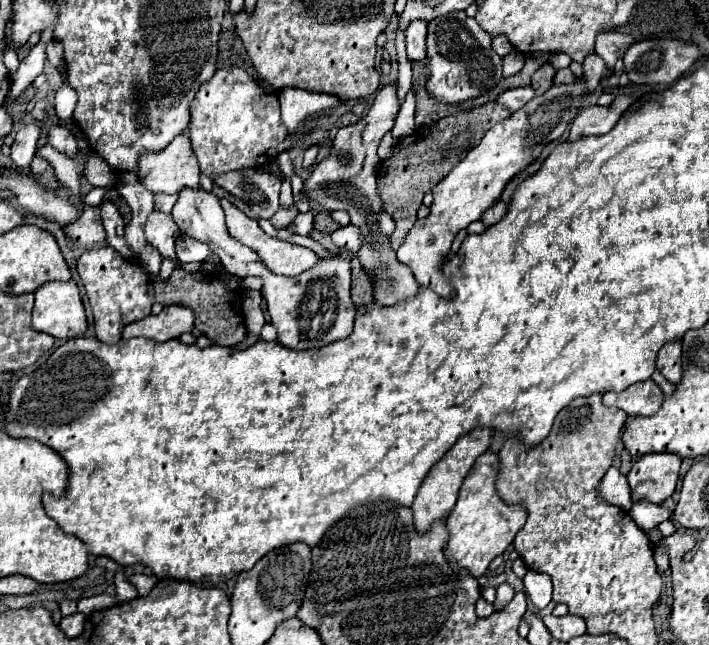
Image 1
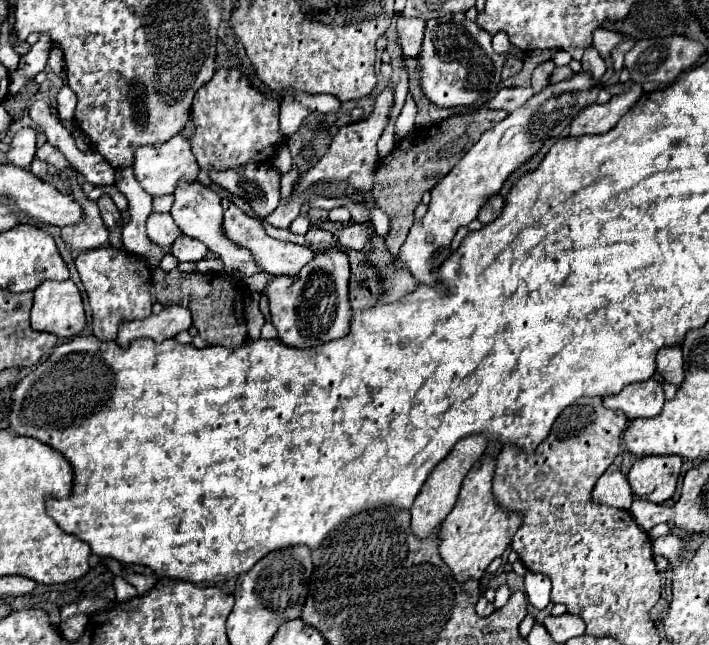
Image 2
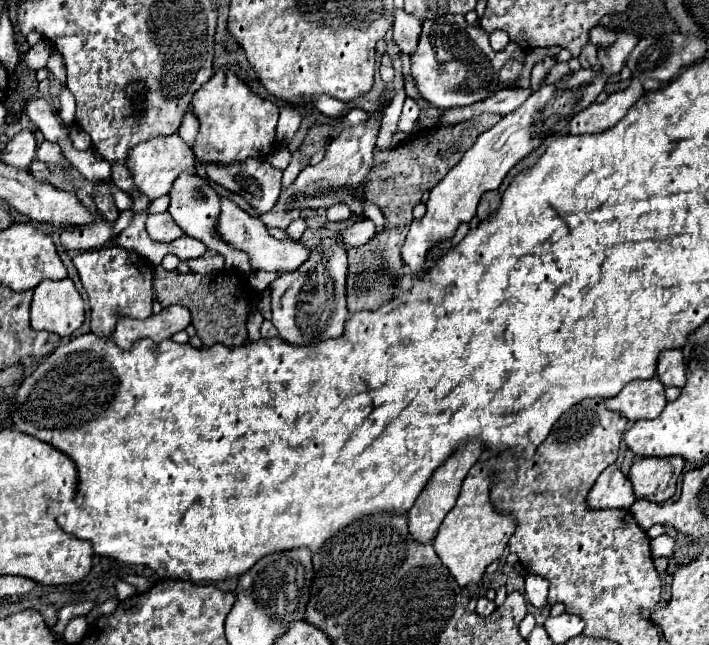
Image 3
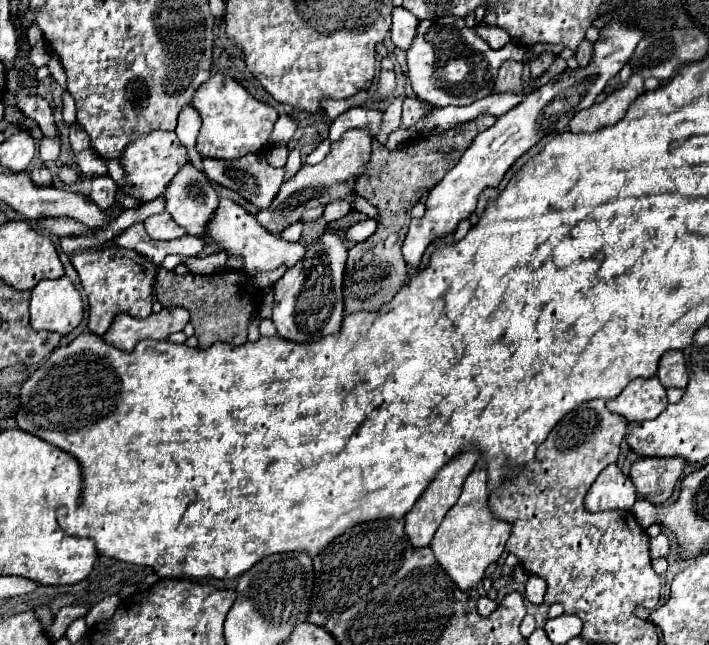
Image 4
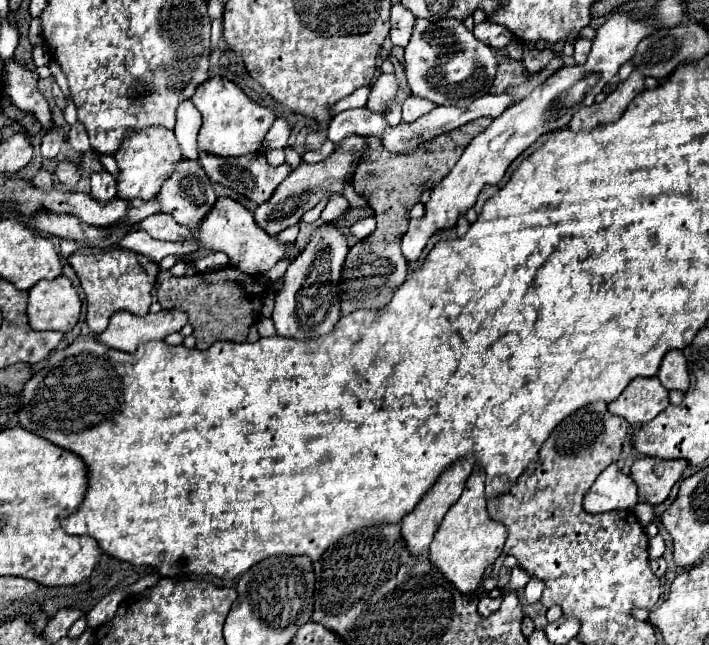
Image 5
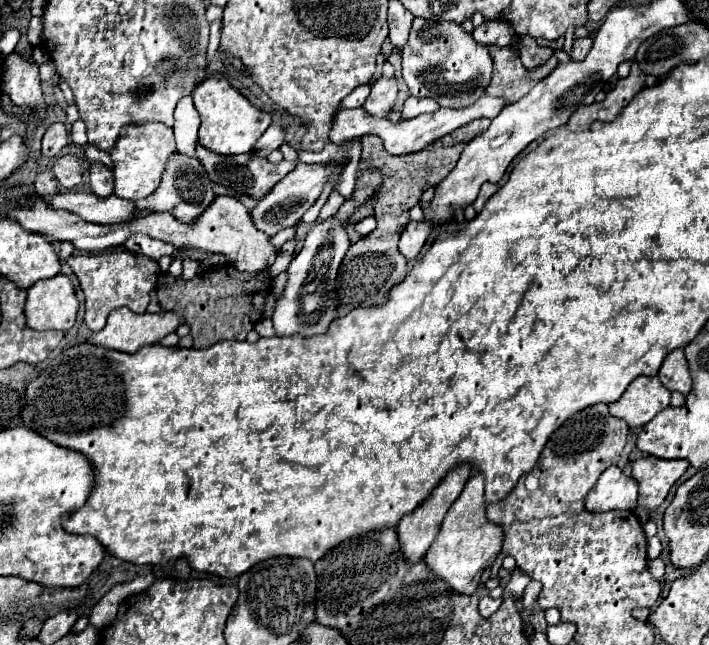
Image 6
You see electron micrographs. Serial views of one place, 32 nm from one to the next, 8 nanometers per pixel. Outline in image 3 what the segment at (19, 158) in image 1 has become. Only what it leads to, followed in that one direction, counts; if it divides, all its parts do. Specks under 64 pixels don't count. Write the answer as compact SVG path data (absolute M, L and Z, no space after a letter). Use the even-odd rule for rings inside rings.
M24 128L20 130L6 146L4 150L4 158L2 162L4 164L10 164L14 168L22 168L22 170L28 170L30 162L34 160L36 156L36 138L34 138L34 130L30 128Z

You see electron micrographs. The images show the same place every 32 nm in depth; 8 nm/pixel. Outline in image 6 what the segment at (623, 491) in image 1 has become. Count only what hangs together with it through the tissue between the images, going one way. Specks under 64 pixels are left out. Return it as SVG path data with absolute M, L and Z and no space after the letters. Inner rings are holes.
M618 466L606 468L598 484L586 496L586 508L590 512L608 510L634 510L638 496L638 484L634 478L626 476Z

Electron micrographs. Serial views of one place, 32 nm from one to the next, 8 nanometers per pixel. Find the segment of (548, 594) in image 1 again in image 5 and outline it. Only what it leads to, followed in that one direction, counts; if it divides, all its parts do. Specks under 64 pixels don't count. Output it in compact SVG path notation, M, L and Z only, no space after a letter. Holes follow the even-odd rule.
M530 578L530 582L524 588L524 600L530 602L530 604L538 602L540 596L542 596L542 590L544 590L544 582L536 580L536 578Z

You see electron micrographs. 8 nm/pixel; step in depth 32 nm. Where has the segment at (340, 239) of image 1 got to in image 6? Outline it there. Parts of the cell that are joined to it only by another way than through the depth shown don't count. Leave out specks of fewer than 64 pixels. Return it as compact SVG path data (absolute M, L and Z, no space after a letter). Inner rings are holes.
M374 216L364 218L364 220L360 220L360 222L354 226L354 230L356 230L358 236L368 236L374 228L376 228L376 218L374 218Z

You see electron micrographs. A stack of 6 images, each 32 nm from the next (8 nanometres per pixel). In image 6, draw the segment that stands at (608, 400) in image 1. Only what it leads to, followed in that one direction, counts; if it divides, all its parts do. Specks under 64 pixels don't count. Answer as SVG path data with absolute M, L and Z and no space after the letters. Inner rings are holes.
M638 376L616 404L610 404L610 414L628 422L630 428L648 424L660 410L670 406L670 390L666 390L658 376Z

